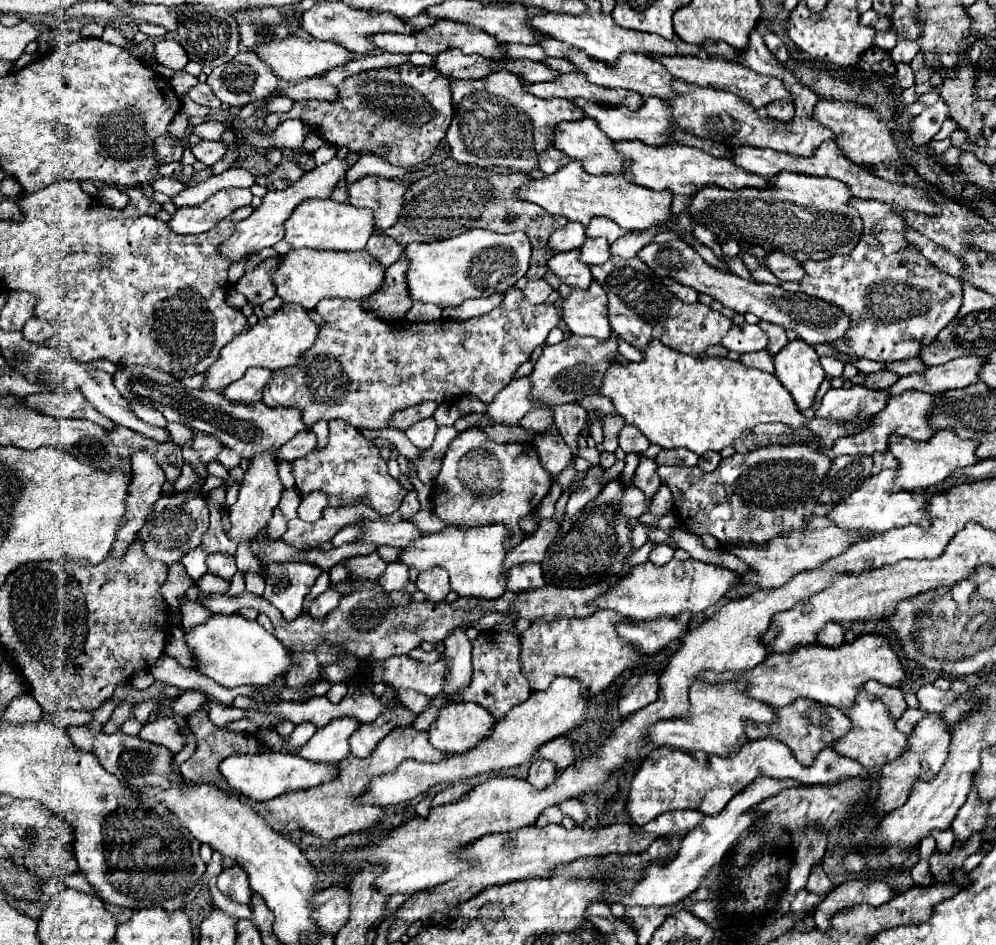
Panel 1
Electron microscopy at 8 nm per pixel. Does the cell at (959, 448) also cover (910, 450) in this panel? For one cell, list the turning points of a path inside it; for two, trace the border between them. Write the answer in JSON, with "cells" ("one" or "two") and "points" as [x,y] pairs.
{"cells":"one","points":[[935,451]]}

